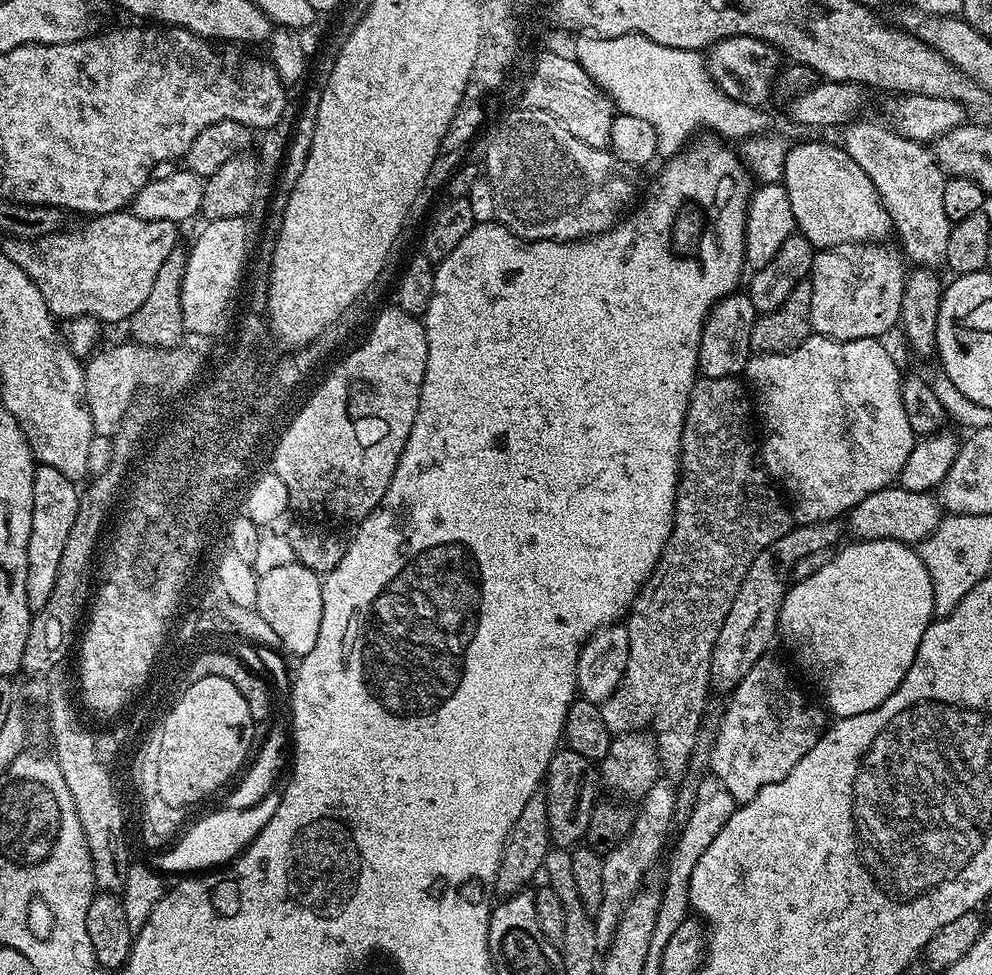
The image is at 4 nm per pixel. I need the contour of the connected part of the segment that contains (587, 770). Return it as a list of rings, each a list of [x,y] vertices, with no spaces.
[[[557,750],[552,755],[552,761],[548,763],[547,773],[542,781],[542,795],[548,811],[550,840],[557,849],[571,849],[587,837],[590,814],[598,803],[596,784],[598,788],[598,768],[593,761],[582,758],[582,754],[567,750]]]

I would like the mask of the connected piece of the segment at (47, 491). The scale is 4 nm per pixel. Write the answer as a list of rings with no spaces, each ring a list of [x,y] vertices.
[[[40,464],[37,467],[34,474],[34,510],[26,570],[26,598],[33,610],[46,606],[46,601],[54,590],[54,578],[58,578],[58,562],[62,559],[70,526],[74,526],[74,514],[78,514],[79,501],[77,481],[66,478],[66,474],[54,470],[54,466]]]

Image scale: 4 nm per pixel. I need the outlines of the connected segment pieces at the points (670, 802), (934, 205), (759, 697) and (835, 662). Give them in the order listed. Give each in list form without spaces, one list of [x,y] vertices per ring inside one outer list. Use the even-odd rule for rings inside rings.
[[[661,778],[656,785],[639,801],[632,818],[632,829],[626,838],[619,841],[609,852],[603,853],[602,862],[602,902],[594,913],[596,937],[601,945],[607,946],[612,940],[614,930],[618,926],[624,907],[637,892],[644,881],[649,879],[652,867],[660,860],[660,851],[668,840],[668,830],[672,826],[672,818],[678,814],[676,806],[677,787],[668,778]],[[640,808],[640,809],[639,809]]]
[[[857,119],[843,129],[845,132],[842,147],[854,162],[858,162],[858,166],[862,166],[862,170],[866,170],[870,182],[874,182],[880,201],[892,219],[895,235],[900,235],[899,247],[903,255],[909,261],[912,259],[913,265],[933,270],[939,269],[939,264],[941,267],[948,259],[948,243],[953,223],[946,218],[946,210],[942,207],[942,190],[946,177],[943,170],[936,164],[933,149],[919,140],[902,138],[902,134],[898,134],[887,123],[875,124],[872,120],[864,119]]]
[[[765,658],[757,662],[742,678],[742,682],[737,688],[733,688],[730,693],[732,701],[728,704],[728,709],[724,712],[724,717],[720,720],[720,729],[716,732],[716,741],[712,744],[712,768],[711,775],[718,777],[722,786],[730,790],[730,794],[738,802],[743,802],[754,798],[758,790],[762,790],[767,784],[776,784],[820,740],[825,731],[824,716],[826,712],[823,707],[808,704],[804,697],[804,692],[788,677],[788,672],[776,660]]]
[[[899,540],[851,543],[845,543],[818,574],[795,581],[785,591],[778,623],[779,639],[784,639],[785,646],[796,655],[801,670],[812,672],[812,680],[820,687],[824,699],[823,707],[836,718],[866,714],[882,706],[898,690],[902,678],[906,678],[906,670],[914,662],[914,654],[918,654],[922,634],[926,634],[934,619],[932,579],[915,547]]]

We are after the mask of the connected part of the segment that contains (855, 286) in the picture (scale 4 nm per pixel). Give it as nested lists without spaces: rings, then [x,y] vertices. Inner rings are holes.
[[[880,242],[835,244],[834,247],[817,251],[813,255],[810,273],[812,282],[810,322],[815,335],[828,336],[831,340],[857,340],[858,338],[874,340],[884,338],[892,327],[900,324],[902,294],[906,279],[905,261],[895,247],[894,249],[884,247],[888,246]]]

